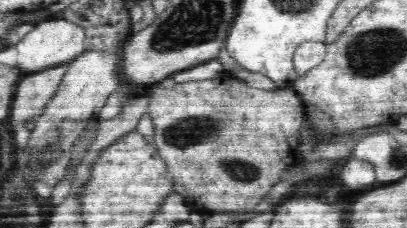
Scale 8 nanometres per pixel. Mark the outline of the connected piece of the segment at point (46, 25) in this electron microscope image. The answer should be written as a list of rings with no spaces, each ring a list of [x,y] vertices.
[[[60,16],[42,19],[35,22],[33,31],[27,33],[16,45],[17,64],[25,74],[40,72],[43,69],[57,66],[61,63],[71,62],[84,53],[86,45],[85,31],[82,27],[74,25],[71,21]]]

